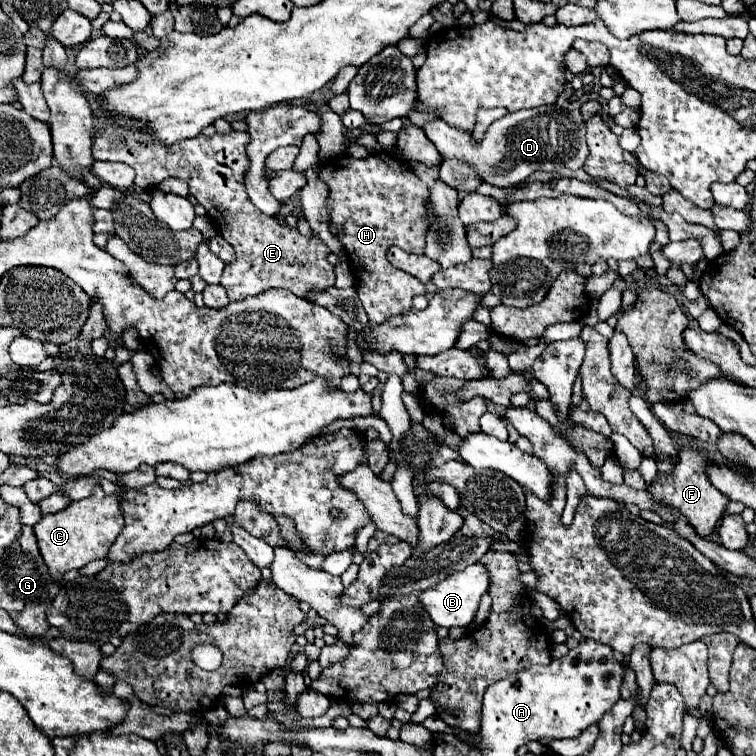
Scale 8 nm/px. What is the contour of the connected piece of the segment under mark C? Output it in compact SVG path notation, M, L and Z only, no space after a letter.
M100 485L92 489L92 495L80 501L72 501L66 509L46 515L36 523L36 539L40 555L48 567L48 573L54 581L60 581L62 575L70 569L82 569L90 561L104 559L110 545L124 527L120 501L116 495L106 495Z

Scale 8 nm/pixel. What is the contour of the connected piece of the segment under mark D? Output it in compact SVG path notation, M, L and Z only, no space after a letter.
M536 107L508 113L488 127L482 143L474 143L470 135L450 127L444 119L432 119L422 129L442 157L468 161L486 183L500 189L524 183L534 171L556 171L558 167L582 169L588 157L586 127L580 111L564 111L562 107Z

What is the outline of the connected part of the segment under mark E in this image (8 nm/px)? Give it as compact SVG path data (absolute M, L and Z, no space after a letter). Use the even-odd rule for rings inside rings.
M106 125L102 135L96 137L92 155L96 161L126 163L136 171L134 185L150 189L160 185L168 177L178 177L188 183L190 193L206 207L208 217L214 221L218 233L234 247L236 261L224 267L222 287L230 301L242 301L246 297L264 293L266 289L280 287L306 299L310 291L324 291L334 285L334 265L330 265L330 249L318 235L302 235L296 227L282 225L270 215L258 211L244 187L244 173L248 169L246 145L250 135L246 131L230 131L228 135L198 135L182 139L170 147L162 145L154 135L144 129L130 129L120 125Z

